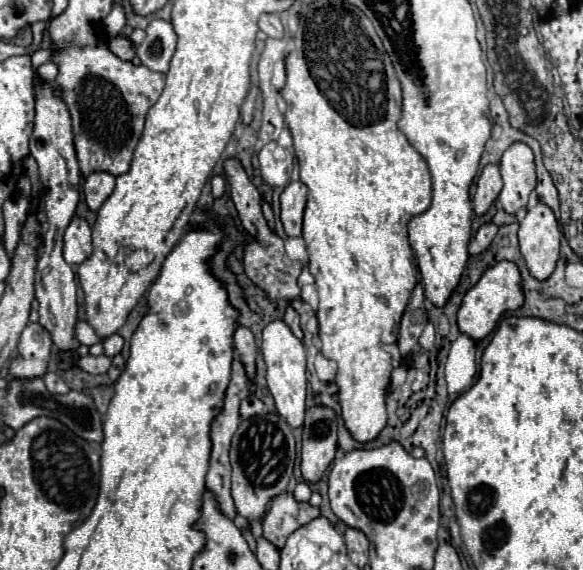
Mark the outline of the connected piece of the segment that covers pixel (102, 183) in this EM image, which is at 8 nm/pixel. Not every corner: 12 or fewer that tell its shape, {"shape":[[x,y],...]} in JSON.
{"shape":[[107,172],[89,174],[83,186],[89,210],[97,212],[115,188]]}

